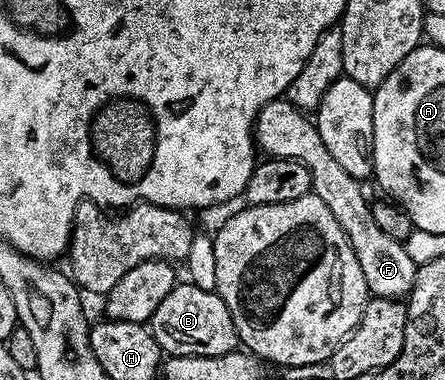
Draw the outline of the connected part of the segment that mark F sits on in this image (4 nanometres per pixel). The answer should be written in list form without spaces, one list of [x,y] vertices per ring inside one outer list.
[[[280,97],[266,103],[259,110],[253,134],[258,150],[264,156],[296,159],[309,169],[311,190],[317,197],[321,197],[321,201],[325,201],[325,205],[329,205],[329,213],[337,217],[337,225],[341,225],[341,229],[347,234],[357,263],[361,265],[361,273],[365,273],[368,292],[376,299],[402,300],[410,296],[415,285],[416,263],[409,257],[400,240],[389,237],[389,233],[385,233],[385,229],[377,225],[372,204],[367,204],[367,199],[363,196],[364,184],[341,169],[341,164],[333,158],[333,153],[325,149],[325,141],[321,141],[321,133],[315,128],[314,122],[294,107],[290,99]]]

